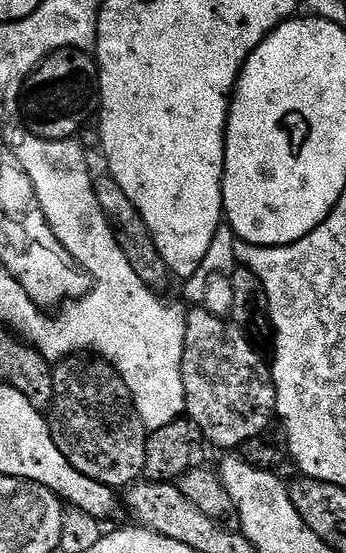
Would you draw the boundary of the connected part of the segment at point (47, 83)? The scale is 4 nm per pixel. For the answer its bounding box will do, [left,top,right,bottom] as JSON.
[22,50,100,142]

